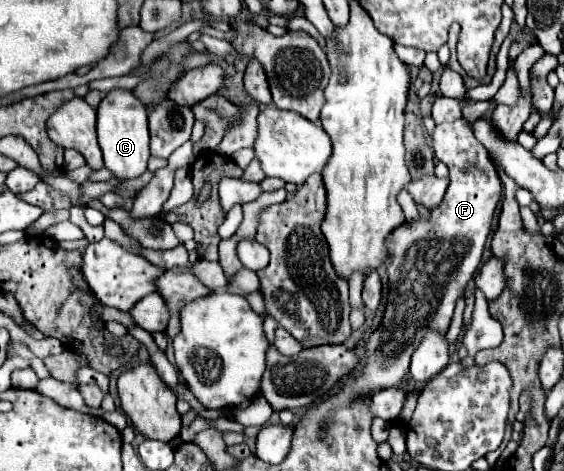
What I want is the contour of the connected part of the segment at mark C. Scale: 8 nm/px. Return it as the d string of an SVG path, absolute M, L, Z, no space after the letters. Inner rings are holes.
M115 88L97 108L97 138L103 150L105 168L109 168L119 180L137 178L147 170L149 160L149 130L147 130L147 108L133 96L133 90Z

